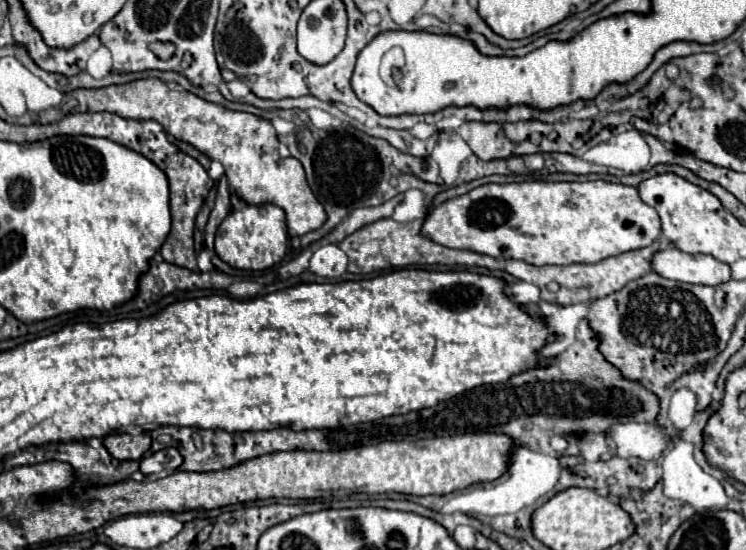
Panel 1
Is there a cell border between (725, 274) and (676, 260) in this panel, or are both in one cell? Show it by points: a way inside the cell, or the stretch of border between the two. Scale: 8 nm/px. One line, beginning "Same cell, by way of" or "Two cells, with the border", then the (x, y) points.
Same cell, by way of (708, 274), (686, 266)

